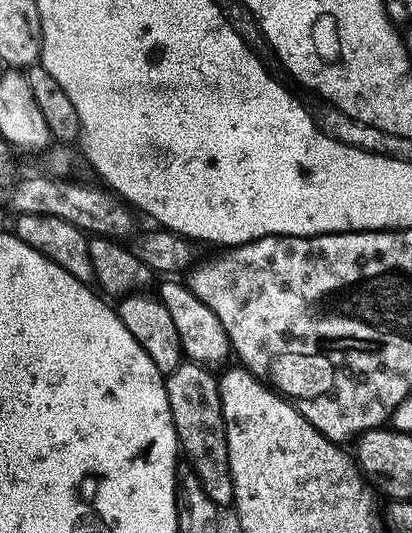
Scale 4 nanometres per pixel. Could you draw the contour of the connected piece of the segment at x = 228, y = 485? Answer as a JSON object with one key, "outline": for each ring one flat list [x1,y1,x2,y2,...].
{"outline":[[180,364,166,377,166,390,178,444,185,460,186,457,190,460,189,468,198,476,204,495,208,495,214,505,230,507,234,503,234,480,228,459,226,424,218,394,218,377,210,373,213,372,205,365]]}

